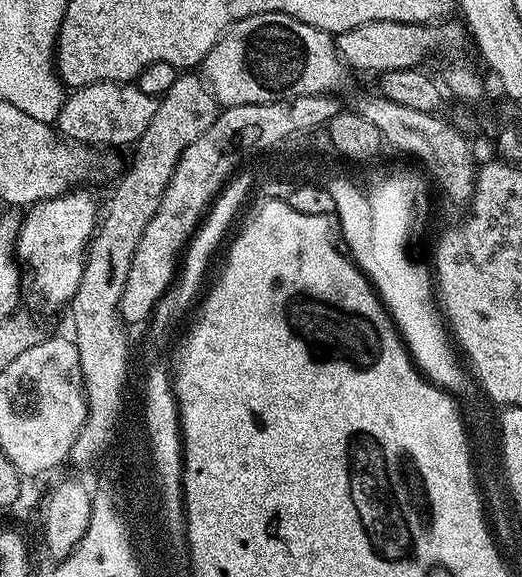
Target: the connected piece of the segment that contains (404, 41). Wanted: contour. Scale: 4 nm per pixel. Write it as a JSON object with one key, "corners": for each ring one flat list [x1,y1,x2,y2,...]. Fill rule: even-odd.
{"corners":[[371,21,362,27,354,27,345,33,335,34,336,50,340,53,340,60,349,70,361,69,364,73,379,75,389,73,395,69,415,69,421,64,427,49,436,49,439,45,452,45,466,37,466,29,463,24,444,23,439,27,428,28,423,25,407,25,406,23,390,23,389,21]]}

